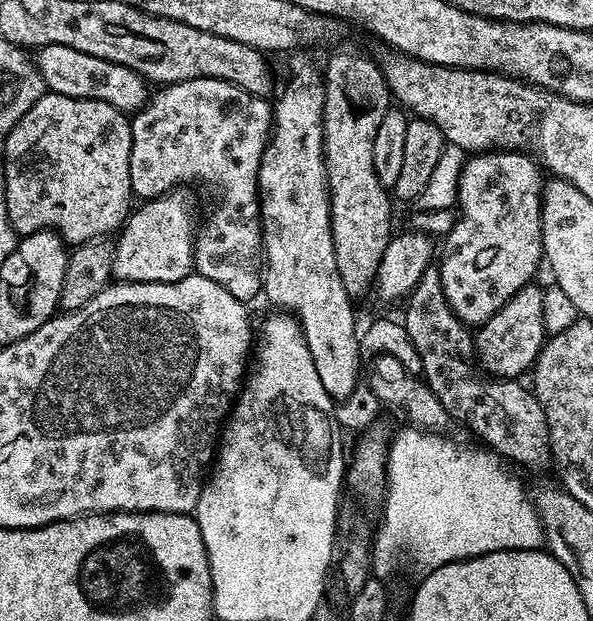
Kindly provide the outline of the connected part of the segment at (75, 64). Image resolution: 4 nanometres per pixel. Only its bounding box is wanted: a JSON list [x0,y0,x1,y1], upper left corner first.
[36,44,148,114]

